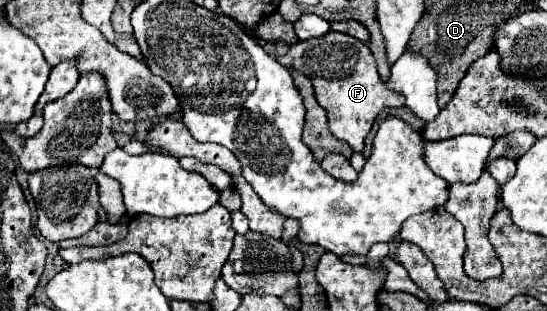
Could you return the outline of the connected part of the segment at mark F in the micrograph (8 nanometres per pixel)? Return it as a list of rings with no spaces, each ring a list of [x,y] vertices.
[[[330,31],[328,35],[318,39],[298,41],[278,61],[282,65],[294,67],[312,81],[316,99],[328,113],[332,135],[346,141],[354,151],[363,151],[364,139],[382,109],[404,105],[404,99],[396,93],[392,95],[392,91],[388,91],[386,83],[380,79],[368,45],[350,35]]]

